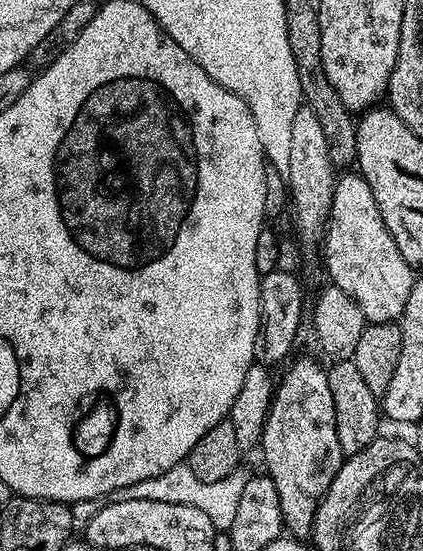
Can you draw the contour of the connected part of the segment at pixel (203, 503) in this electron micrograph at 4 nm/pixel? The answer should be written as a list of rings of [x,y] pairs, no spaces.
[[[188,462],[167,469],[167,473],[159,473],[159,477],[151,477],[147,481],[139,481],[126,487],[124,491],[113,491],[107,496],[108,502],[123,501],[124,499],[150,499],[151,501],[171,501],[175,505],[195,505],[207,517],[211,517],[214,528],[218,532],[228,532],[231,521],[235,521],[235,508],[239,505],[239,496],[243,494],[243,485],[251,478],[250,472],[238,469],[223,481],[199,481],[195,473],[191,473]]]

